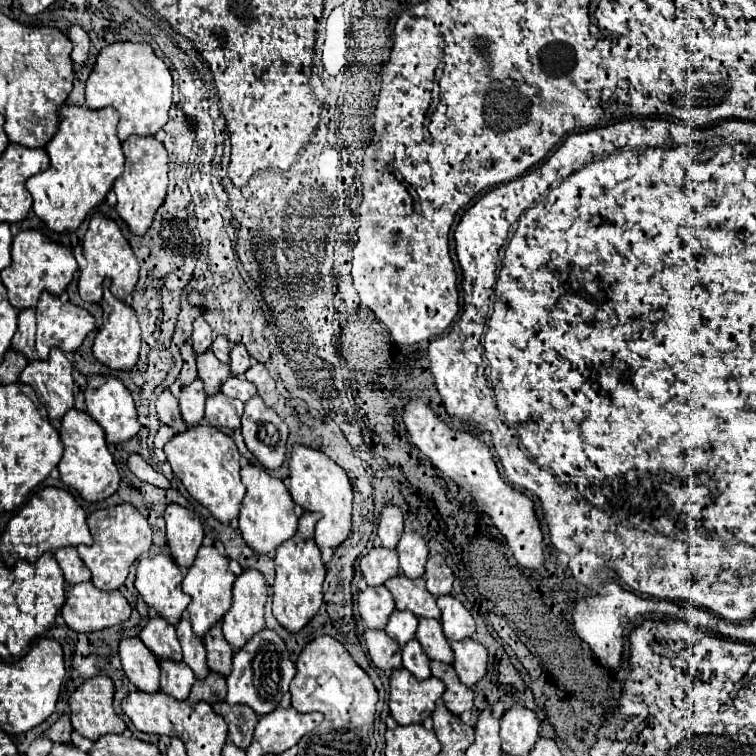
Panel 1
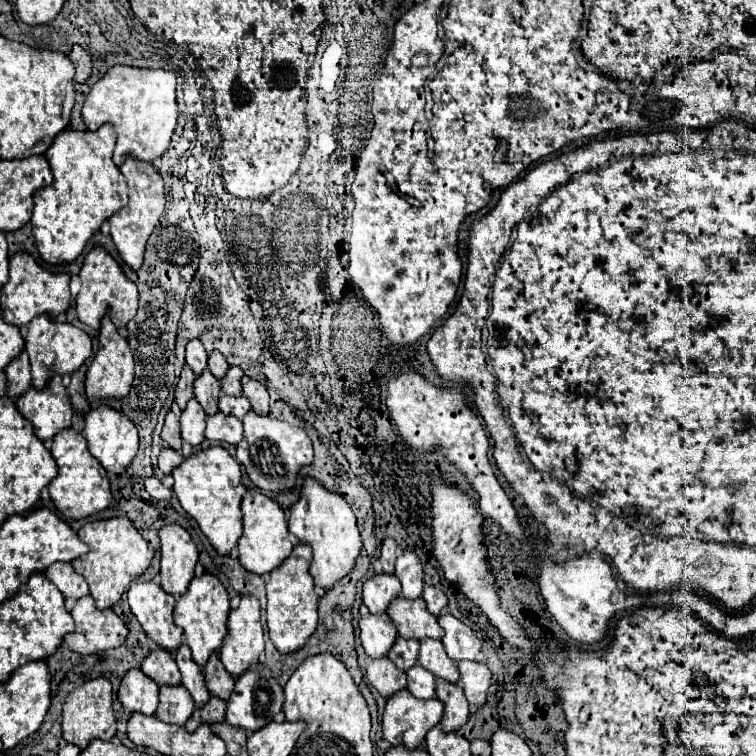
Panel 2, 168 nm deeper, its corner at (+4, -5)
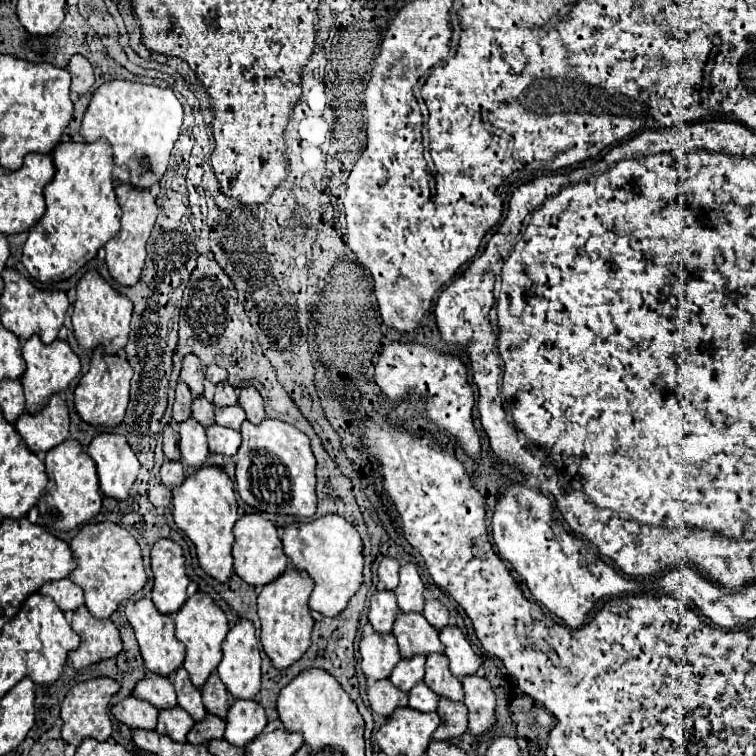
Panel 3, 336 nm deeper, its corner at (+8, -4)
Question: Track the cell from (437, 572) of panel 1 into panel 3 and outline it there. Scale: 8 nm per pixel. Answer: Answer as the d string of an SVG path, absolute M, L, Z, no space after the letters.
M426 600L422 614L434 628L444 628L450 622L450 614L440 600Z

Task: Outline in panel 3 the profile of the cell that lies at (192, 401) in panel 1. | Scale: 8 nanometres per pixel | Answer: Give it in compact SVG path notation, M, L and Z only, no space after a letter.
M188 418L180 424L180 452L182 460L190 466L202 466L208 458L208 444L206 444L206 432L200 422L194 418Z

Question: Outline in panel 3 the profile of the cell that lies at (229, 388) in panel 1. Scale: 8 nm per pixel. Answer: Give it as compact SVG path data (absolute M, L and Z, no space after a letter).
M240 404L216 408L216 424L220 424L220 426L240 430L240 424L242 424L244 420L246 420L246 412L242 410Z

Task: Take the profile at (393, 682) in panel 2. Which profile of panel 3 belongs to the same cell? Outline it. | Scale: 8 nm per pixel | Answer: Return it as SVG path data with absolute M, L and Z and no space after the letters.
M388 678L368 682L366 694L368 694L372 710L382 716L390 716L398 706L408 704L408 694L404 690L392 686L392 682L388 682Z

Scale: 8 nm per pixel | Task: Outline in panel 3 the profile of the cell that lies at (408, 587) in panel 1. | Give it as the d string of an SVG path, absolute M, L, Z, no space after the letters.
M398 612L392 628L400 654L402 656L414 656L414 654L432 654L432 652L444 652L444 644L438 640L438 630L430 626L430 622L416 612Z

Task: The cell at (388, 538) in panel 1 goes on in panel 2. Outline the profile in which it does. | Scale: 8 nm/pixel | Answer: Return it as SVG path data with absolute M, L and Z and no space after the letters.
M386 539L382 543L382 551L380 551L380 563L382 563L382 573L394 573L394 561L400 555L400 549L396 545L394 539Z

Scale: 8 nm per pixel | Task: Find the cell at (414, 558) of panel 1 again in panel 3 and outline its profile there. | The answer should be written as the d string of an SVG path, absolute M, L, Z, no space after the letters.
M408 562L400 568L400 584L396 586L396 598L402 612L422 612L424 608L424 582L420 580L418 568Z

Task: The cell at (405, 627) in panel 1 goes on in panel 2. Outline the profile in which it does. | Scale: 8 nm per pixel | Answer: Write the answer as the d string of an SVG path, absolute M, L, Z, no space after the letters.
M396 639L396 645L390 651L390 661L400 669L400 671L408 671L414 665L418 665L418 641L416 639Z

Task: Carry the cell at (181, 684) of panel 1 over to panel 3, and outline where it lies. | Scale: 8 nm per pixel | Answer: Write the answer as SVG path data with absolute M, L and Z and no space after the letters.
M174 706L174 708L158 712L158 726L156 726L156 730L162 732L162 734L168 734L176 742L186 742L186 734L188 734L188 730L192 726L194 726L194 720L180 706Z

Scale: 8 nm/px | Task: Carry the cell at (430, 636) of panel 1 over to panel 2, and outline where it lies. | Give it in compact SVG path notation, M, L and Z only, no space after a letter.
M424 639L420 641L420 657L418 657L420 665L424 665L434 677L440 677L444 681L456 683L458 681L458 667L456 663L452 663L452 659L448 659L444 645L436 639Z

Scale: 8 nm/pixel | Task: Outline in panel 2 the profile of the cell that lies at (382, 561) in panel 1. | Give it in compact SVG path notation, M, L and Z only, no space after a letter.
M376 573L368 581L364 581L362 587L362 599L370 613L386 613L392 599L400 595L400 581L396 575Z

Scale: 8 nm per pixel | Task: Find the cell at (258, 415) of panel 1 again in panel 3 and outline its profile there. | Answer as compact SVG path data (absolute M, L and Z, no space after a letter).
M272 418L260 424L244 420L240 432L242 446L236 454L236 482L242 500L262 512L310 518L316 512L316 458L310 448L310 438L292 424Z

